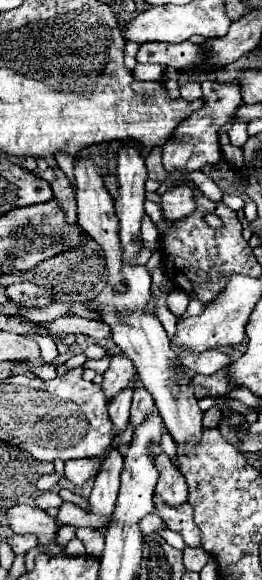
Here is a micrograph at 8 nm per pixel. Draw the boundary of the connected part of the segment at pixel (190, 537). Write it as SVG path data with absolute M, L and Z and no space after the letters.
M153 497L153 503L155 503L155 511L159 513L159 517L165 521L165 525L171 531L179 533L189 547L201 547L199 527L193 521L191 505L183 503L179 507L171 507L171 505L163 503L159 497Z

